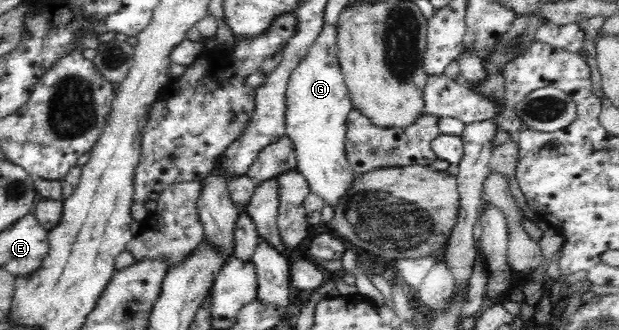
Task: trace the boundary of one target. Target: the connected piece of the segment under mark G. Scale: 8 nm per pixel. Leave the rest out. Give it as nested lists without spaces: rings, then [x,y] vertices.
[[[324,24],[315,42],[311,44],[307,54],[291,74],[286,91],[286,134],[295,149],[296,169],[309,183],[310,193],[319,196],[325,205],[337,209],[339,202],[346,196],[357,174],[351,169],[346,155],[347,116],[354,110],[354,105],[344,82],[344,75],[336,48],[336,24]]]

